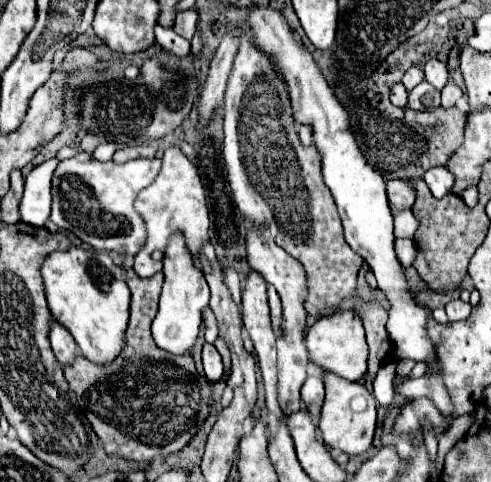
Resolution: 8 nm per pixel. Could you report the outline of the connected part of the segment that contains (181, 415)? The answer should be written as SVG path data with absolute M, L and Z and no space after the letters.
M125 269L125 283L131 289L131 317L123 353L105 365L95 365L77 355L71 365L63 367L63 373L77 401L83 403L85 417L107 455L145 463L155 455L175 453L189 443L209 415L211 385L199 377L189 353L143 353L143 349L159 349L151 337L151 321L157 313L163 273L141 279L133 269Z

